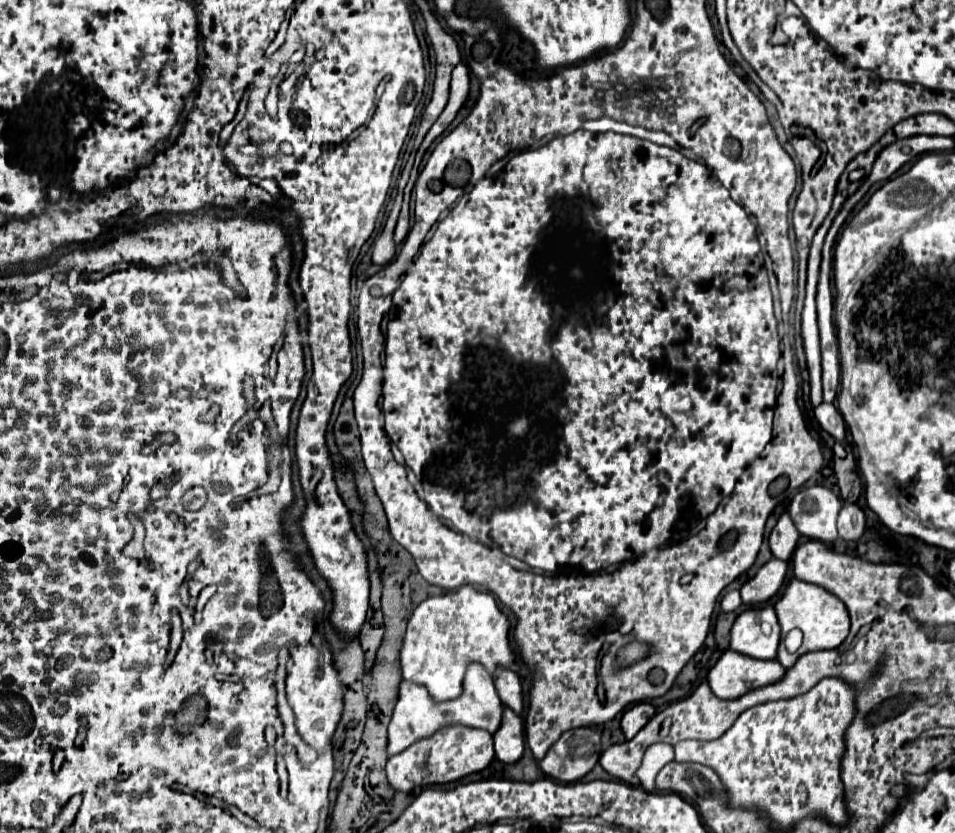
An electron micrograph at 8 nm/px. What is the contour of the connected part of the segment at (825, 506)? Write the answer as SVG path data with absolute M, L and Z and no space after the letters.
M817 484L803 488L793 496L789 514L803 536L829 544L837 538L835 520L841 506L843 500L833 490Z

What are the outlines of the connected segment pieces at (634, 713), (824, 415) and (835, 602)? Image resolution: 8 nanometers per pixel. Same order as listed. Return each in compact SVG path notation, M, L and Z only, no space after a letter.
M639 702L633 708L629 708L627 712L623 712L621 716L621 728L623 734L627 738L633 738L633 734L637 734L637 730L641 730L641 726L645 726L645 722L655 714L655 708L649 702Z
M821 404L815 408L815 418L821 424L821 428L825 432L829 432L835 440L843 440L845 438L845 422L843 416L839 414L839 410L833 404Z
M793 578L787 588L783 590L779 602L775 602L775 612L779 618L779 626L781 626L781 644L777 650L777 660L789 668L793 666L793 662L797 660L797 652L791 654L785 650L785 636L793 630L799 628L803 632L803 644L799 648L799 654L805 654L809 650L829 650L829 648L837 648L849 634L849 612L847 606L829 590L825 590L823 586L815 586L803 580Z

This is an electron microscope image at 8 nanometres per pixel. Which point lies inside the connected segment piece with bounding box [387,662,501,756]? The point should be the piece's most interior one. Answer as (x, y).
(417, 715)

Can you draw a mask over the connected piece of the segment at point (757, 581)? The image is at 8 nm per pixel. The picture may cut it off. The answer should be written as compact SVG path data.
M771 558L765 566L759 568L759 572L743 584L741 588L741 600L749 606L757 606L767 602L771 596L775 596L785 580L787 574L787 562L779 558Z

